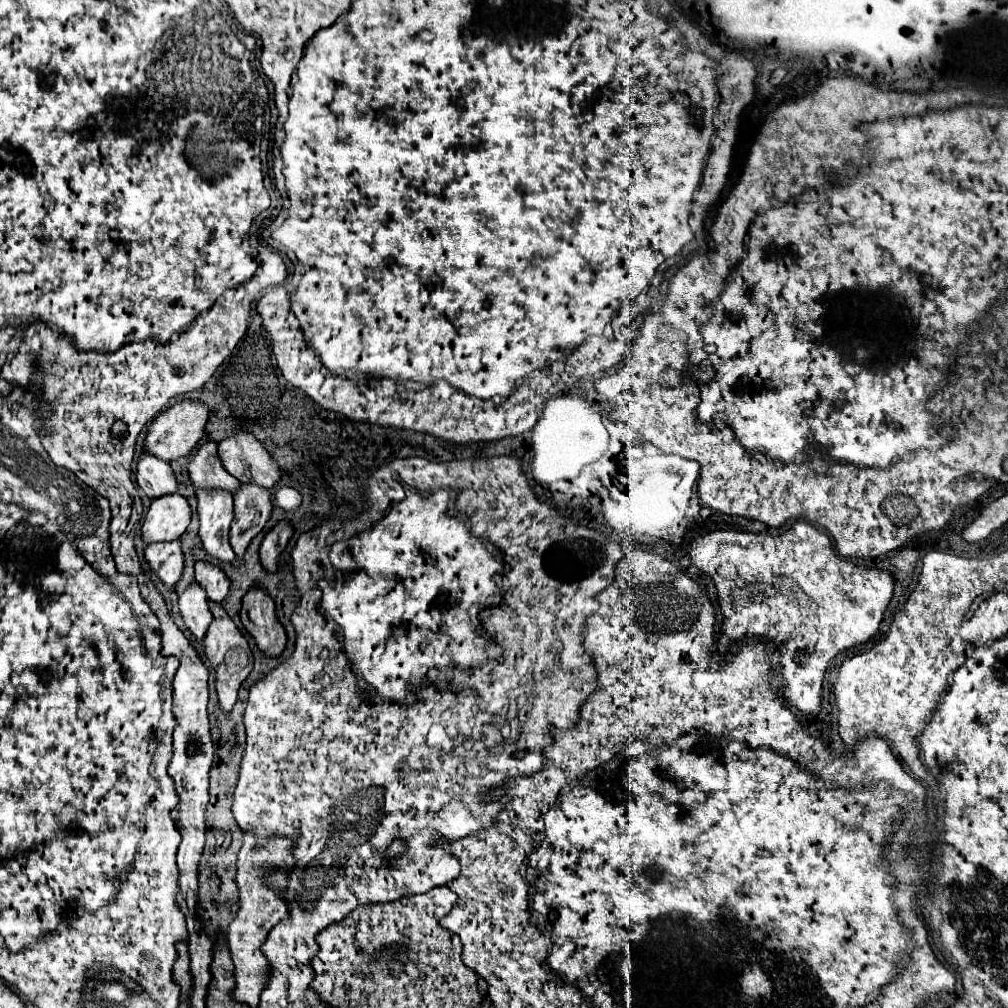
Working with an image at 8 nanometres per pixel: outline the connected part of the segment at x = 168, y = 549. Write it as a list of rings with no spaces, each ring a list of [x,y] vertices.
[[[180,540],[148,544],[144,550],[144,556],[152,566],[152,570],[164,580],[164,584],[172,588],[180,580],[180,574],[184,568],[184,552],[182,552]]]

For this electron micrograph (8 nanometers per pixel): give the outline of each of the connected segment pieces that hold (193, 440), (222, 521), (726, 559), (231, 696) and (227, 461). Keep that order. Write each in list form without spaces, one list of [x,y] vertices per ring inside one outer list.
[[[180,400],[176,402],[172,408],[168,408],[166,412],[162,412],[152,426],[148,428],[148,436],[146,436],[146,452],[162,458],[162,460],[176,460],[180,456],[186,456],[196,444],[198,440],[204,436],[204,424],[208,422],[210,416],[210,408],[200,402],[200,400]]]
[[[196,488],[198,498],[198,518],[200,518],[200,538],[208,554],[220,560],[234,560],[234,552],[228,542],[228,530],[232,522],[232,494],[230,492],[204,492]]]
[[[804,520],[796,522],[782,536],[736,530],[710,532],[690,544],[690,558],[696,568],[714,580],[718,592],[728,594],[726,602],[720,600],[724,612],[724,636],[718,640],[720,654],[724,654],[732,642],[752,636],[776,644],[780,652],[778,664],[784,666],[784,696],[804,716],[816,716],[820,712],[822,678],[828,662],[838,652],[866,642],[878,630],[894,588],[894,578],[888,572],[876,568],[864,570],[842,558],[832,548],[830,538]]]
[[[208,600],[208,606],[212,612],[212,624],[204,636],[204,650],[206,650],[206,656],[216,670],[216,690],[218,690],[220,708],[228,712],[236,704],[238,688],[246,680],[246,676],[250,674],[254,660],[252,660],[252,650],[250,650],[246,638],[240,634],[240,630],[232,622],[232,618],[226,614],[226,610],[212,600]]]
[[[236,432],[218,444],[224,468],[244,484],[272,488],[280,480],[278,462],[250,432]]]

